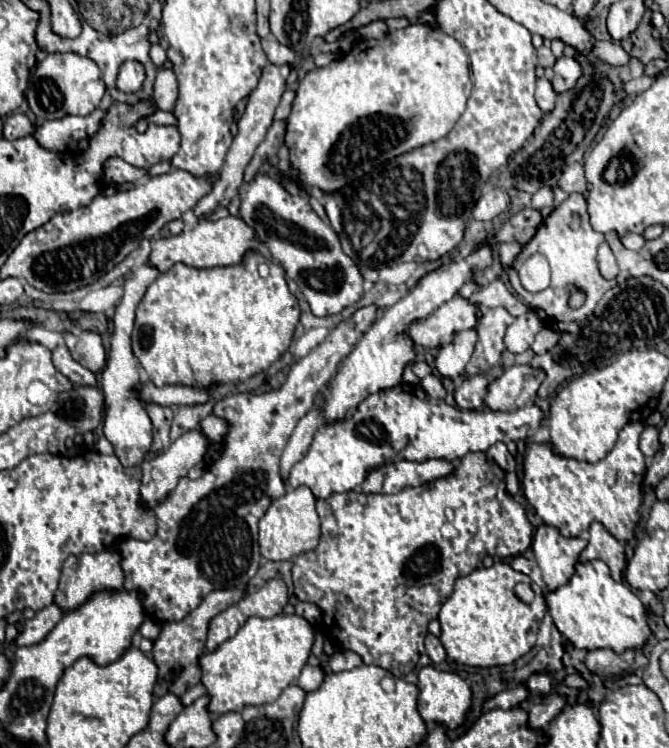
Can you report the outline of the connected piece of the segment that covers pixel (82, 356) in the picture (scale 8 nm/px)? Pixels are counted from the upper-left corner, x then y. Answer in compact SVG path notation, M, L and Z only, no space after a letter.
M70 331L64 333L66 345L72 351L72 357L78 363L84 363L94 373L100 373L106 365L106 351L102 345L102 339L94 331L82 331L80 335L74 335Z

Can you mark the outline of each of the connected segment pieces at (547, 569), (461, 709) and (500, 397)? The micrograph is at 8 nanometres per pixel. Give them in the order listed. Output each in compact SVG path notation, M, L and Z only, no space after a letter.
M552 525L536 529L532 549L550 591L568 583L568 579L574 575L574 563L586 545L588 543L582 537L564 537Z
M426 665L418 671L418 689L418 711L426 723L444 723L450 729L456 729L464 723L466 713L471 708L472 691L460 675Z
M514 365L488 385L484 403L492 411L516 411L536 395L542 379L544 371L530 365Z

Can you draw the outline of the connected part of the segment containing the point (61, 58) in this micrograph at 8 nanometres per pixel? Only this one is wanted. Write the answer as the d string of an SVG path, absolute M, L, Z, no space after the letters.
M48 53L32 75L26 101L36 117L62 119L64 115L90 115L100 105L104 91L106 87L100 69L92 59L78 53Z

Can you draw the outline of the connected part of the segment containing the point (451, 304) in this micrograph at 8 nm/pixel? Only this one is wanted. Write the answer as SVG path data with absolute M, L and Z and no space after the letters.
M456 295L426 319L414 321L408 333L416 345L444 347L452 341L454 333L476 327L478 323L476 311L478 307L474 303Z

